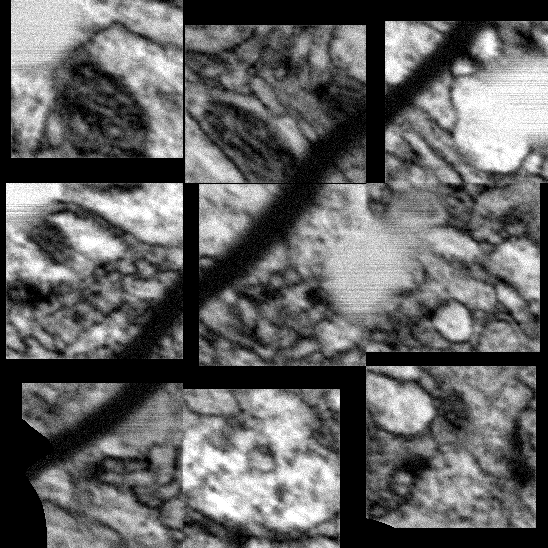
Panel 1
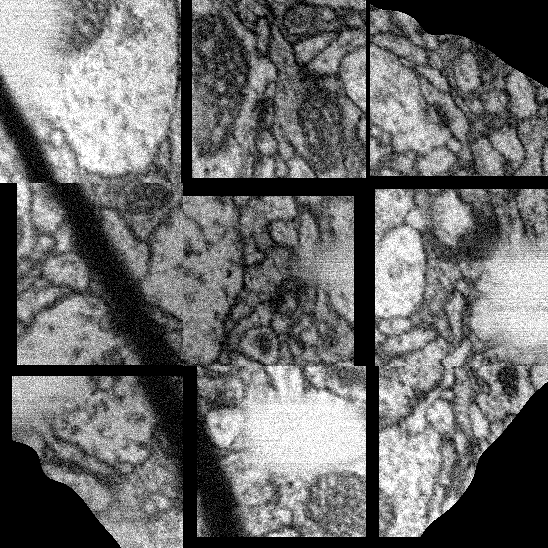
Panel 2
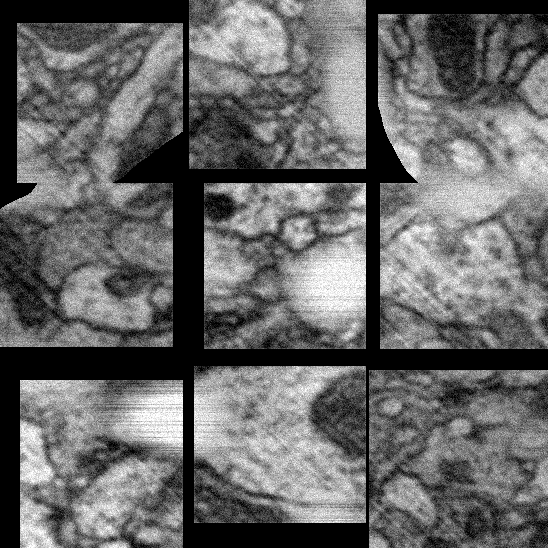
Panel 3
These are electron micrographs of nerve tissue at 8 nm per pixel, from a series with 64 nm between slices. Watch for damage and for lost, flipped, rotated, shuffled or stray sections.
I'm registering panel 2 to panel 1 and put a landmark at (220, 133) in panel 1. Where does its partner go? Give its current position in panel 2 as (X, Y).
(199, 39)

